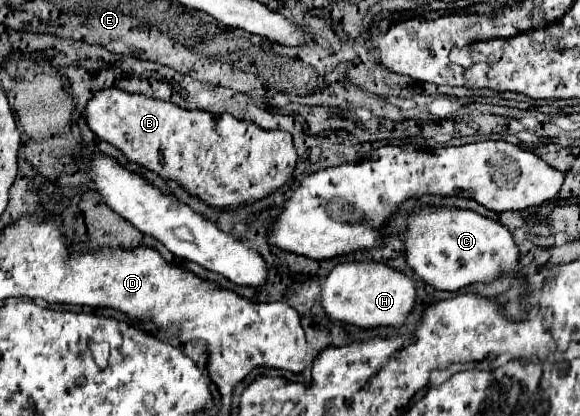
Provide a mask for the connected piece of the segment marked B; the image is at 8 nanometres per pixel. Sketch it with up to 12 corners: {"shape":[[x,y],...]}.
{"shape":[[121,89],[87,125],[215,209],[275,193],[287,131]]}

